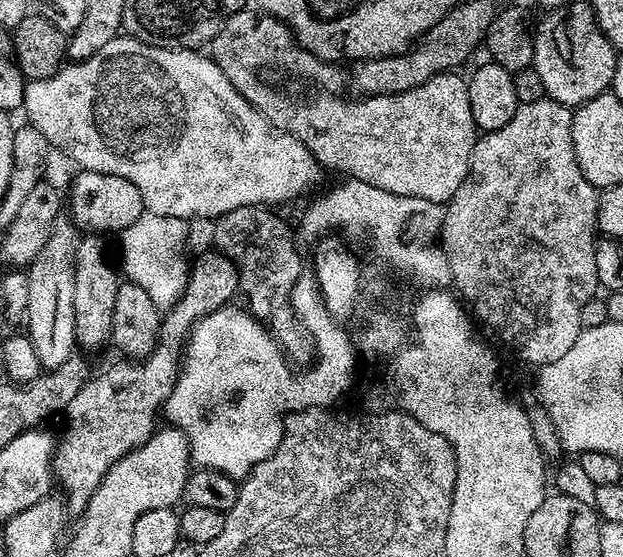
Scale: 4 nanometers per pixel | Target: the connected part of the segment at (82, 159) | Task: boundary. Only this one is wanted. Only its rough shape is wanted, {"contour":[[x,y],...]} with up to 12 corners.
{"contour":[[119,37],[22,107],[151,215],[324,176],[198,49]]}

